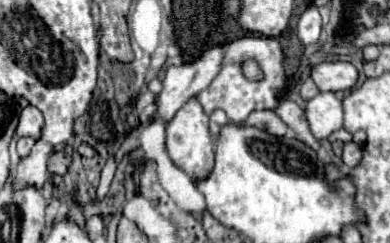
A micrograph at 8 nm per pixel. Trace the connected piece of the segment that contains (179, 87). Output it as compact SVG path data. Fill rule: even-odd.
M212 45L198 59L190 63L168 67L166 77L162 81L164 89L156 97L156 105L158 105L156 117L162 123L172 119L178 107L186 103L186 99L198 95L202 89L210 85L210 81L220 73L222 65L224 65L224 47Z

